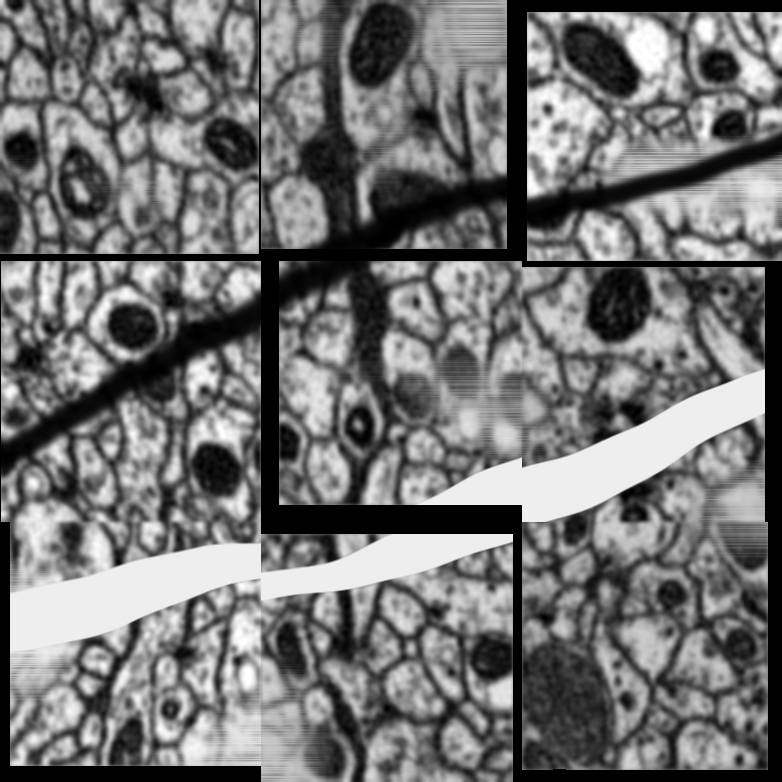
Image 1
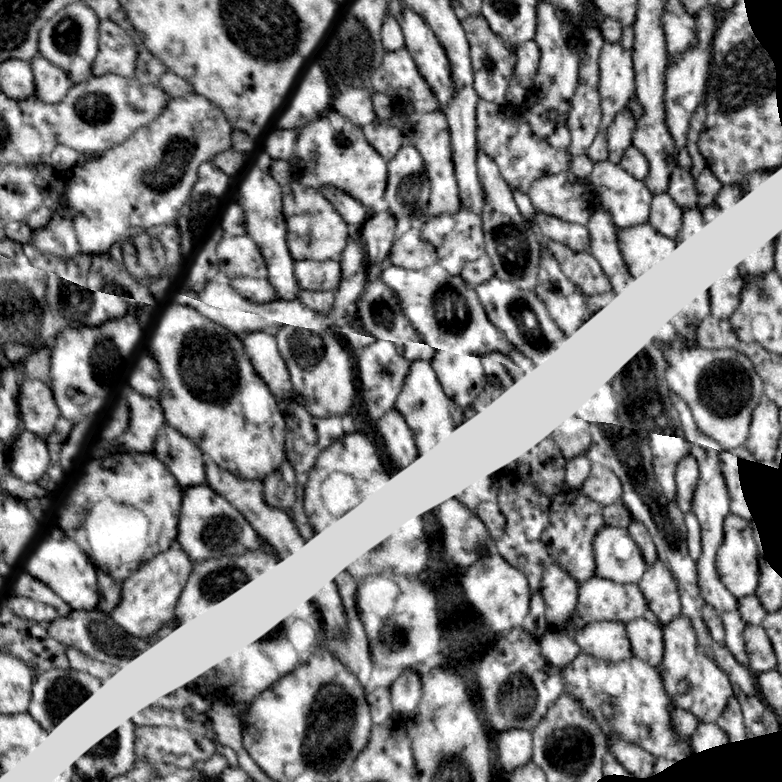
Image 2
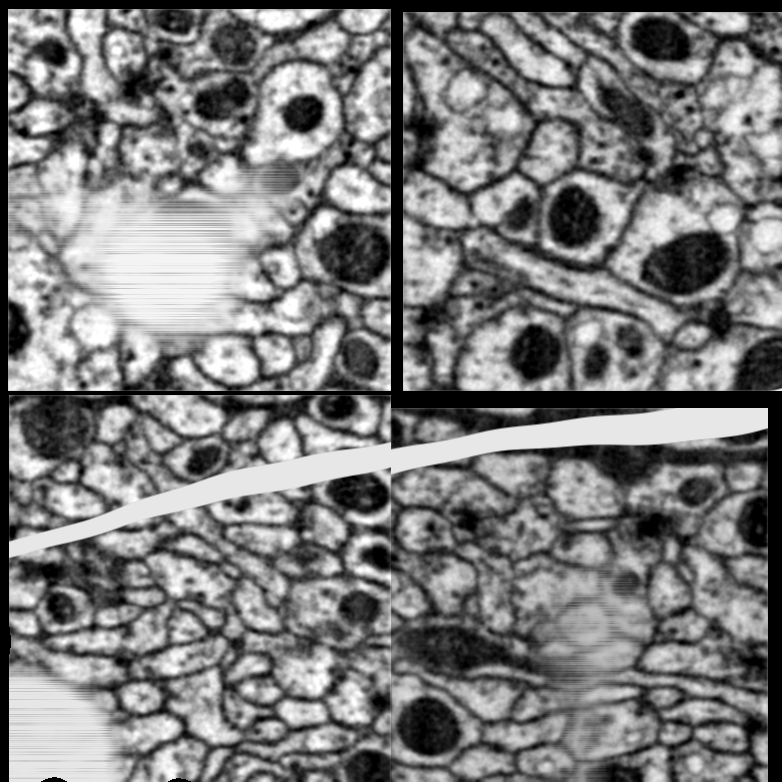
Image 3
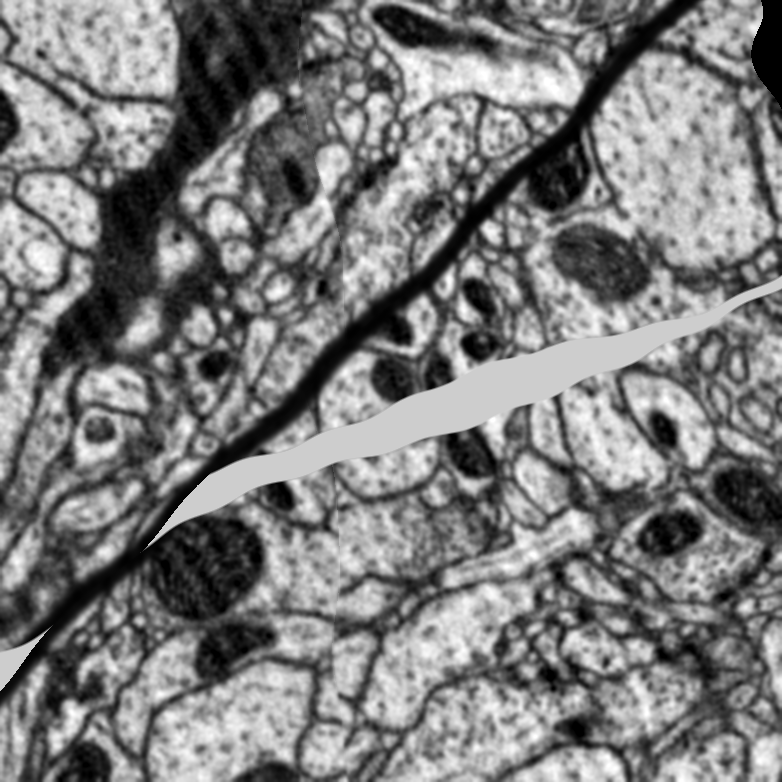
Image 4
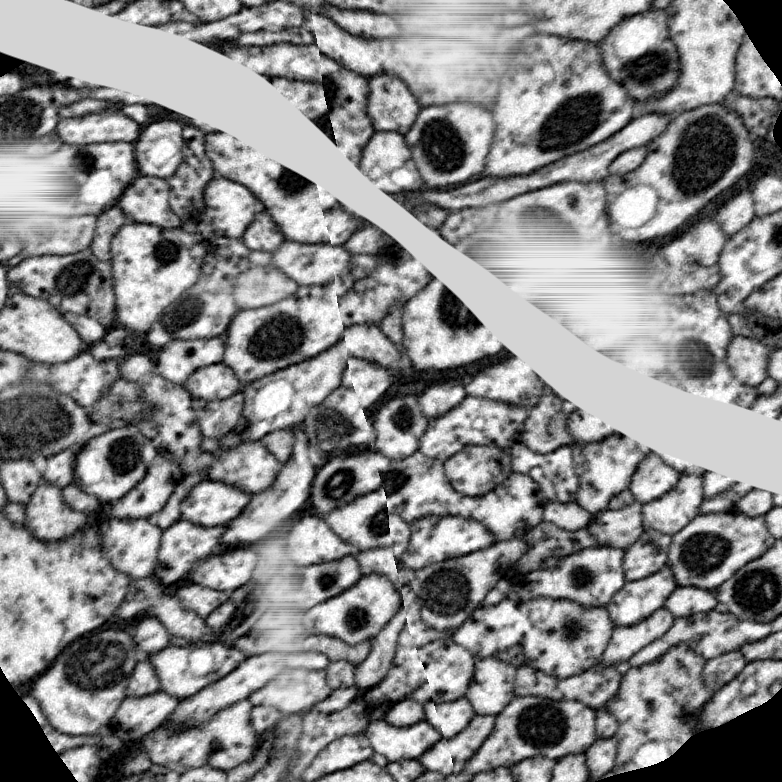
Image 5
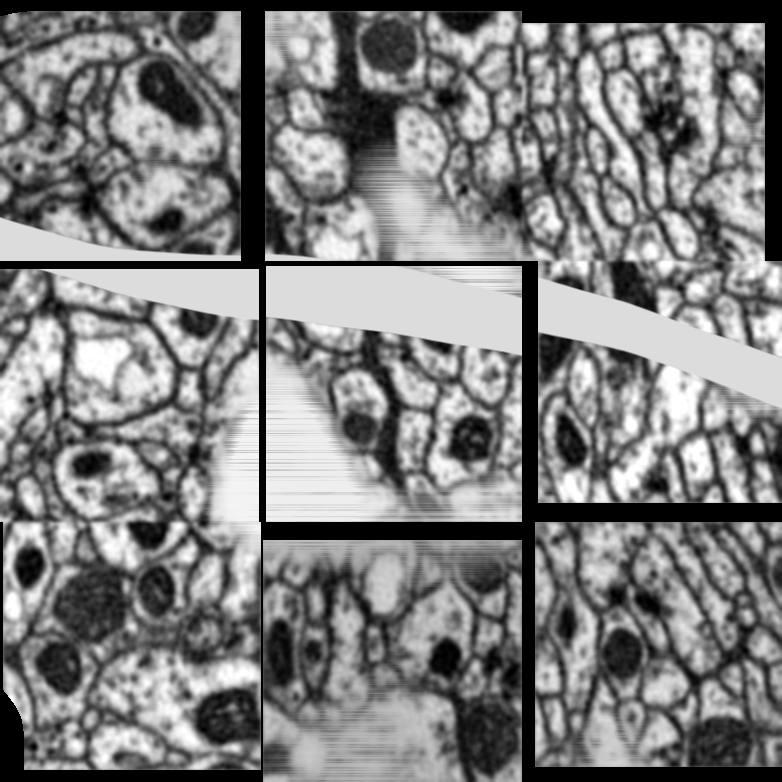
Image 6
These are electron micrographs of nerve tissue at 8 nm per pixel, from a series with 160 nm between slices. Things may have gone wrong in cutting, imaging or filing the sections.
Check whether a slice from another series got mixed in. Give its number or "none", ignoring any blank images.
4

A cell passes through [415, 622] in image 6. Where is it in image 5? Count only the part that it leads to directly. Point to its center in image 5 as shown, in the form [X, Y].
[232, 571]

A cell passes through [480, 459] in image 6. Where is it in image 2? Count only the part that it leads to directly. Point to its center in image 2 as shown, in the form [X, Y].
[448, 317]

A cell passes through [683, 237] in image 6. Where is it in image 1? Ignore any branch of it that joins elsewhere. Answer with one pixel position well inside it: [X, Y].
[47, 280]

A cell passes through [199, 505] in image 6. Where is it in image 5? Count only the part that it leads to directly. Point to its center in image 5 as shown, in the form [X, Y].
[261, 286]

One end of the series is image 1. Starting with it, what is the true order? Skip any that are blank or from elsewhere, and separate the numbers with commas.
1, 5, 3, 2, 6

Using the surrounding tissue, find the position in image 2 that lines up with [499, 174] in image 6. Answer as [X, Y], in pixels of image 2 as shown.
[559, 545]

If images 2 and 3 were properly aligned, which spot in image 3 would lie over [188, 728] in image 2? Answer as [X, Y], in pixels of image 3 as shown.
[671, 123]

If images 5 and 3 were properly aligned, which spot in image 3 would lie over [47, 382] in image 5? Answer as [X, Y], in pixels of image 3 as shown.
[131, 169]

